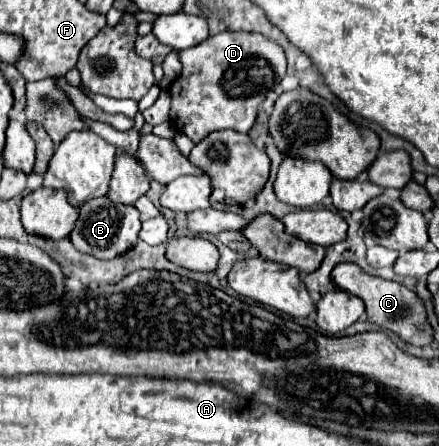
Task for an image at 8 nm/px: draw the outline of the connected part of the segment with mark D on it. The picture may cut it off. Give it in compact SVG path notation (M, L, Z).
M221 32L209 36L201 46L181 50L179 60L183 70L169 88L169 120L195 144L215 130L233 128L237 132L249 132L255 124L259 104L283 80L287 70L281 46L253 32Z

